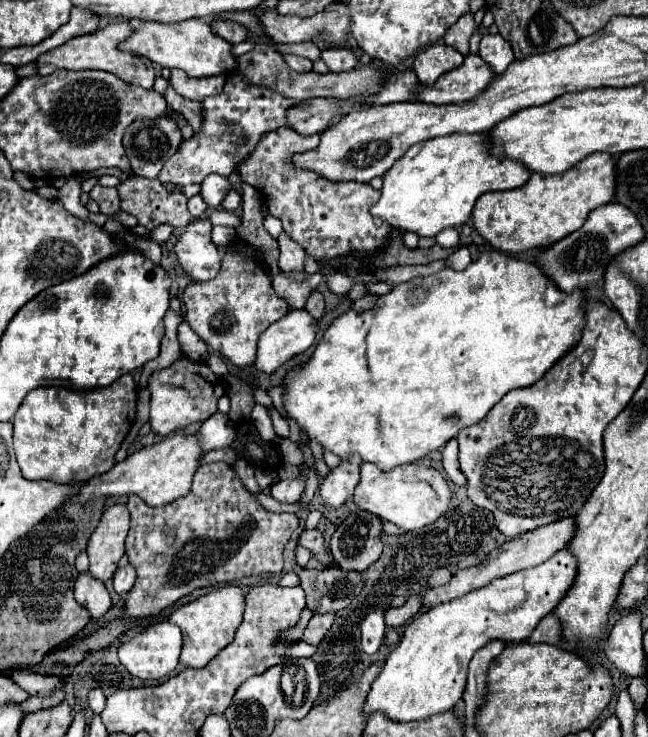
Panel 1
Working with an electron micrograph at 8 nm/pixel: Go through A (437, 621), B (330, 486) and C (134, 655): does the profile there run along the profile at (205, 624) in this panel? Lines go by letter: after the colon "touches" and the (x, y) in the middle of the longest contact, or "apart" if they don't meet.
A: apart
B: apart
C: touches (182, 639)

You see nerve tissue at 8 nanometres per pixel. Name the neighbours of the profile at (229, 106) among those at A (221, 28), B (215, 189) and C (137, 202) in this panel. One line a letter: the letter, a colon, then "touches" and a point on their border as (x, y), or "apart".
A: apart
B: touches (212, 173)
C: touches (167, 184)

